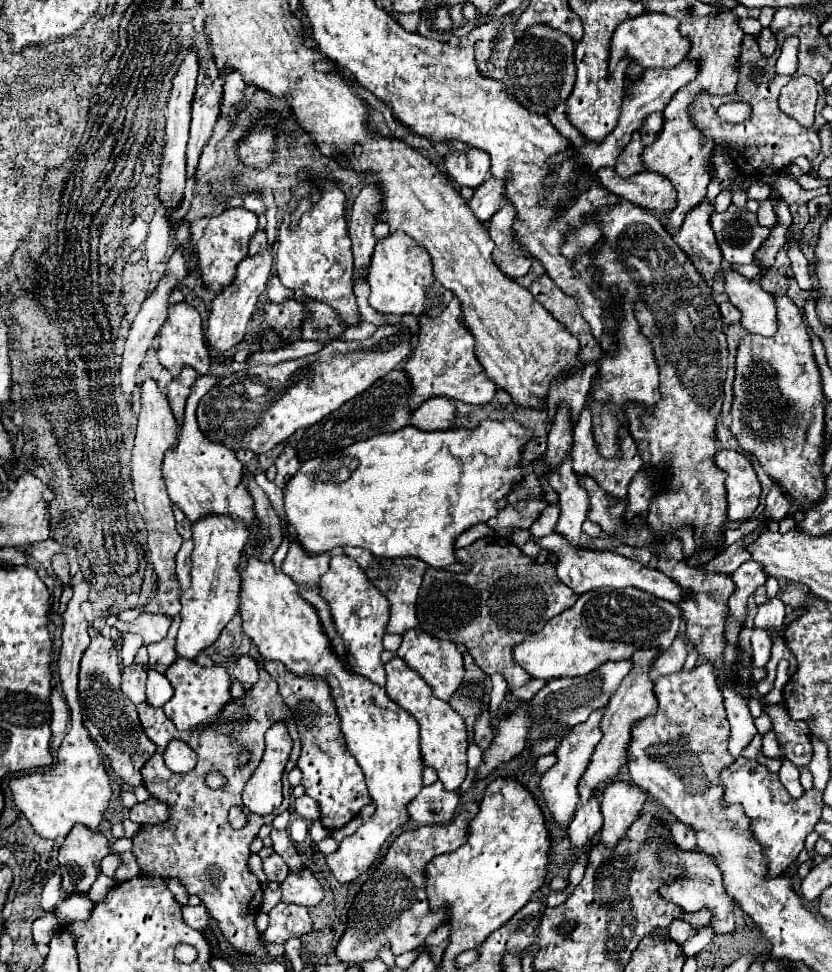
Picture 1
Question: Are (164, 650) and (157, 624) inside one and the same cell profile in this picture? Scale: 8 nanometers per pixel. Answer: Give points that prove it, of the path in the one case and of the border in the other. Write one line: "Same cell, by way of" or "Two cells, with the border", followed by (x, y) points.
Two cells, with the border (148, 646), (150, 644), (160, 642), (160, 640), (163, 640), (167, 636), (168, 630), (170, 629), (172, 623), (171, 617)

